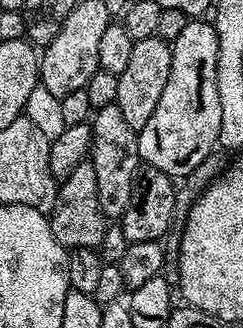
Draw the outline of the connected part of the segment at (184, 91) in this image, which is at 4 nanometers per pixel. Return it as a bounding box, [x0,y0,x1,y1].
[138,19,221,179]

